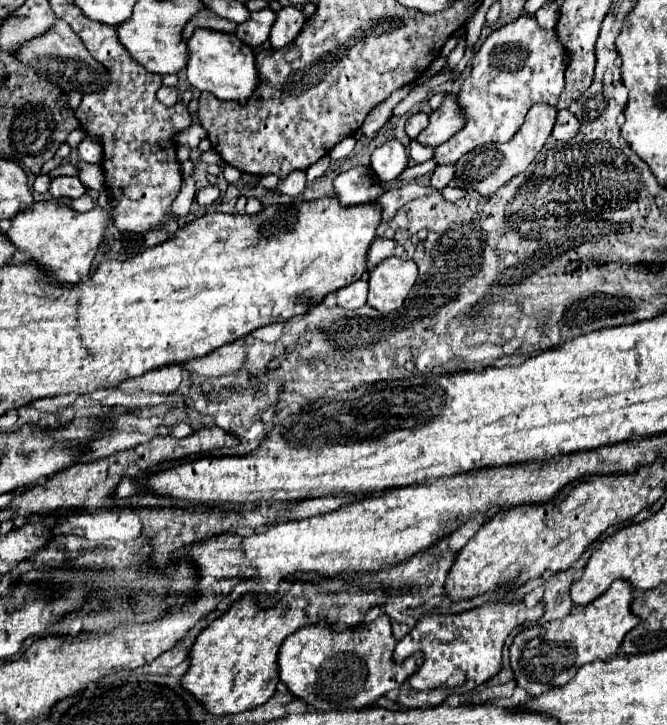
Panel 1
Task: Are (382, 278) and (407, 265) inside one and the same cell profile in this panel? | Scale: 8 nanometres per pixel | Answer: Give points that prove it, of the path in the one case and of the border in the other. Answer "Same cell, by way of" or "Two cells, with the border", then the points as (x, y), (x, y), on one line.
Same cell, by way of (378, 280), (378, 271), (399, 270)

